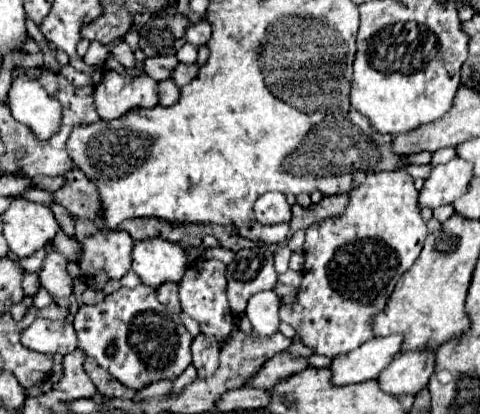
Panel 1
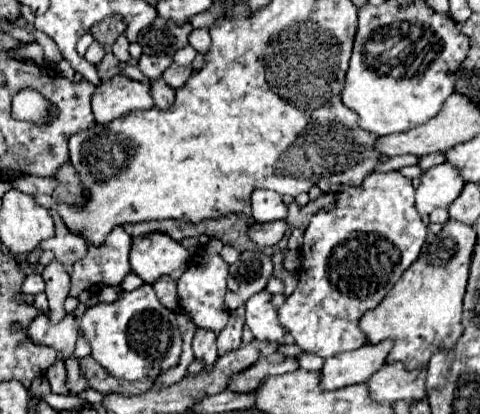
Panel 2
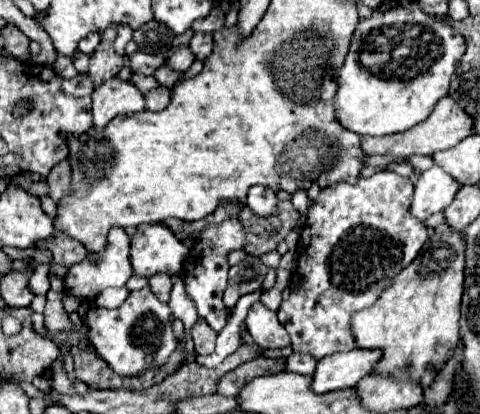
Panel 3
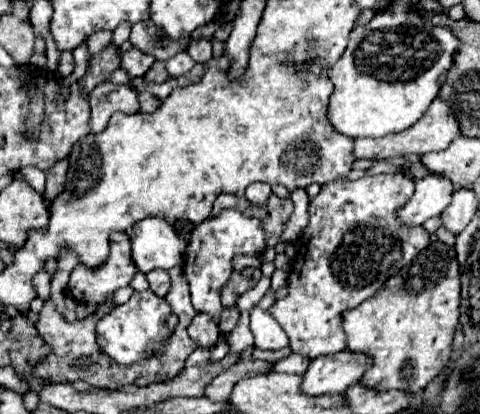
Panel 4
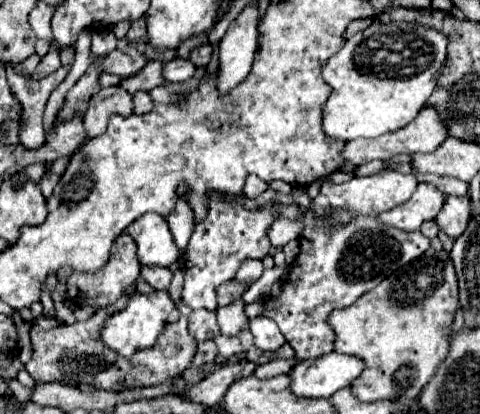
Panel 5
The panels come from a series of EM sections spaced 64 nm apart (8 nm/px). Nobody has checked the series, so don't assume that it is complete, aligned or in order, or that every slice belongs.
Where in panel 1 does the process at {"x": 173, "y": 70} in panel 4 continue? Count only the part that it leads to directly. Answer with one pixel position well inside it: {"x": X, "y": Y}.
{"x": 188, "y": 55}

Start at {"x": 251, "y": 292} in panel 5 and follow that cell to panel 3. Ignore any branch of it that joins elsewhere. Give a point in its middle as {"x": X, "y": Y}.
{"x": 229, "y": 339}

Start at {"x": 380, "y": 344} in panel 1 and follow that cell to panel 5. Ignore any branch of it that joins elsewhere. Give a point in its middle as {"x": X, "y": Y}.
{"x": 319, "y": 378}

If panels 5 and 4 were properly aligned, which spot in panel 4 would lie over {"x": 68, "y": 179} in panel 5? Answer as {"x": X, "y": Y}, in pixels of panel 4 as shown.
{"x": 68, "y": 179}

